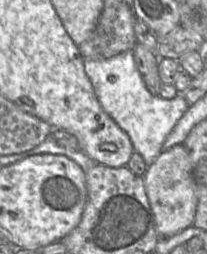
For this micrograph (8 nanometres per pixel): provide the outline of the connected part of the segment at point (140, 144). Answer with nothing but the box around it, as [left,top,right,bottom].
[84,50,190,167]

